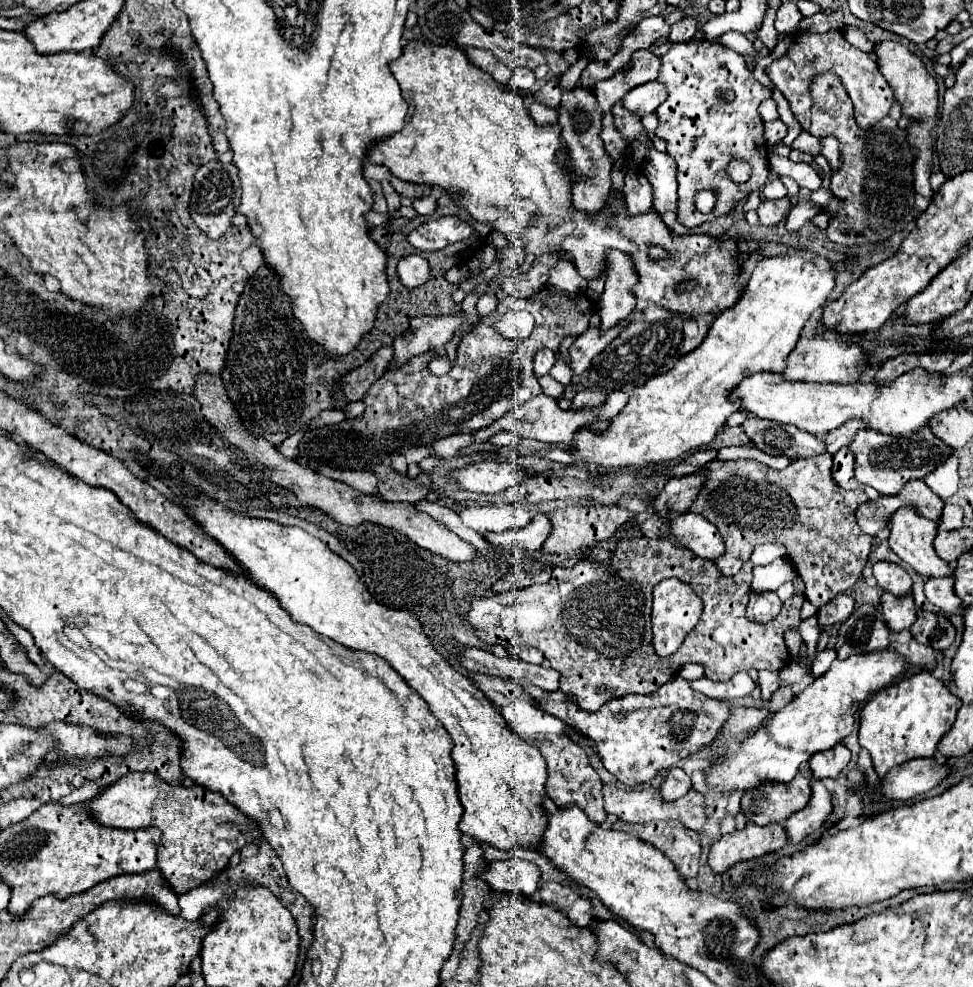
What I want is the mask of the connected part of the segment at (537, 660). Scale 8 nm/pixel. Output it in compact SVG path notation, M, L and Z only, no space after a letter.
M514 648L514 650L508 650L512 656L524 660L524 662L530 662L530 664L544 664L544 654L540 650L534 650L534 648L526 648L526 650L520 650L520 648Z

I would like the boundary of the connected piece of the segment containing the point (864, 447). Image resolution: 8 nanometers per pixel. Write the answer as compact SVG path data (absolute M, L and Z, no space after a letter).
M928 428L914 432L912 436L880 434L876 430L858 430L852 442L848 444L854 454L854 476L858 482L864 482L878 490L882 496L898 494L910 478L924 478L936 466L944 464L950 458L950 448L936 438Z

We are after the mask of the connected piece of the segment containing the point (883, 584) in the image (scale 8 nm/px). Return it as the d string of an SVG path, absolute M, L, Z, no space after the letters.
M876 562L874 578L884 592L892 592L898 596L908 594L912 588L912 578L908 576L908 572L894 562Z

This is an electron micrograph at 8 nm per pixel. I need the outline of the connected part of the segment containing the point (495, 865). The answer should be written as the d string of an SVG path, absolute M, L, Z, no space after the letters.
M520 858L496 860L486 864L478 878L484 880L496 892L514 892L528 896L538 890L540 870L534 864L524 862Z

